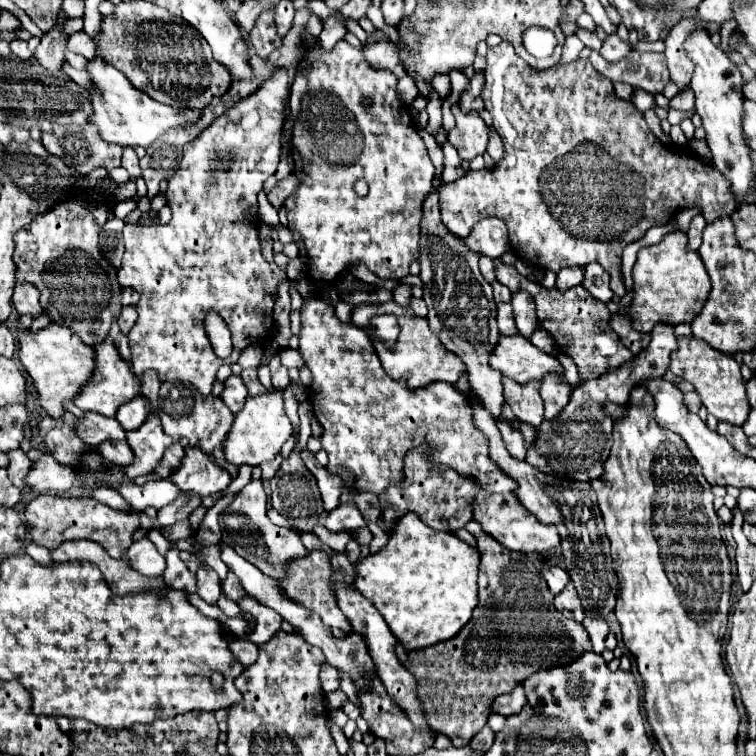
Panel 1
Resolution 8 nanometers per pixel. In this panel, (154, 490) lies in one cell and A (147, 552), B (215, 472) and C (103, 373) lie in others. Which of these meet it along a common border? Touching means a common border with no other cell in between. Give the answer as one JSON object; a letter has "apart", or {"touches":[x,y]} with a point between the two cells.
{"A":"apart","B":{"touches":[175,485]},"C":"apart"}

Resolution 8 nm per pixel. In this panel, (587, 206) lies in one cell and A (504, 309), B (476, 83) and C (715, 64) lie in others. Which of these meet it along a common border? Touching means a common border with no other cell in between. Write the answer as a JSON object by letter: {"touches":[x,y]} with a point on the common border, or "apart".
{"A":"apart","B":{"touches":[480,90]},"C":{"touches":[726,178]}}

